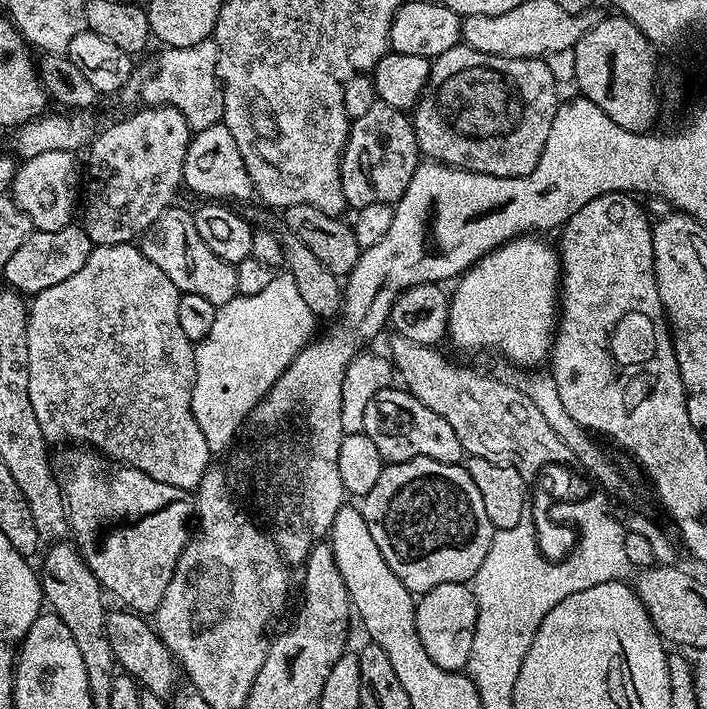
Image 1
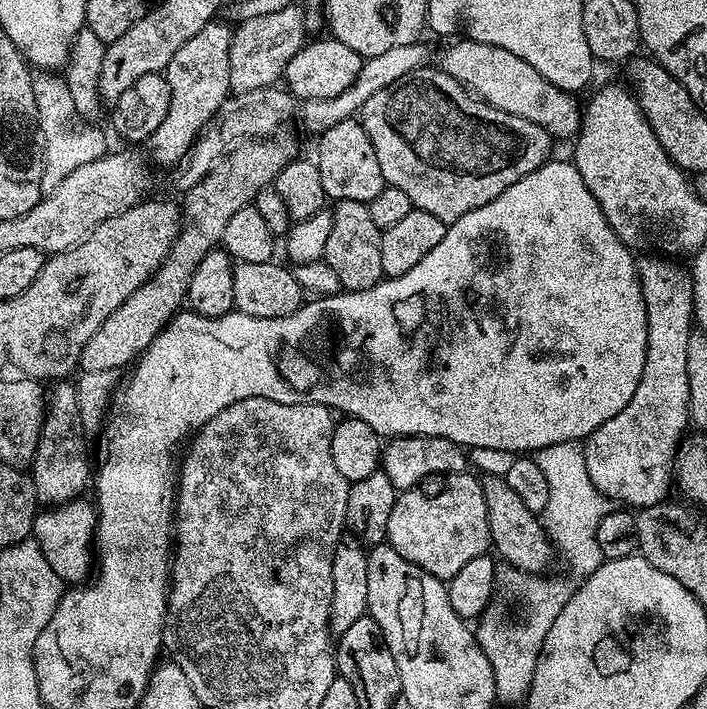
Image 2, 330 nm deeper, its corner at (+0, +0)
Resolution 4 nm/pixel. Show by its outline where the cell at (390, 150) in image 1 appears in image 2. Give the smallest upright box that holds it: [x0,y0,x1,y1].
[314,119,386,204]

